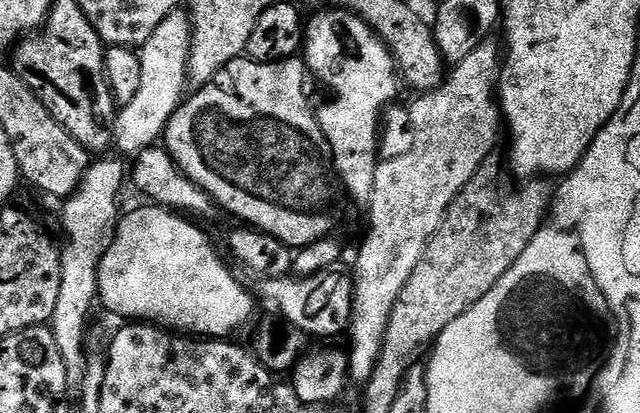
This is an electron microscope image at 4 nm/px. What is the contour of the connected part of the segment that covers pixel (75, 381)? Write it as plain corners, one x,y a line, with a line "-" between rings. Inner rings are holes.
103,159
100,163
92,162
79,183
79,190
74,195
68,195
63,207
63,231
67,234
67,244
61,247
61,294
57,296
57,309
53,309
50,329
57,341
57,349
61,349
61,361
65,361
65,373
68,384
78,385
85,377
85,365
89,354
88,348
83,348
87,339
87,314
91,306
96,306
99,293
99,262
107,251
107,246
115,236
117,220
120,218
119,190
123,187
123,167
115,159

